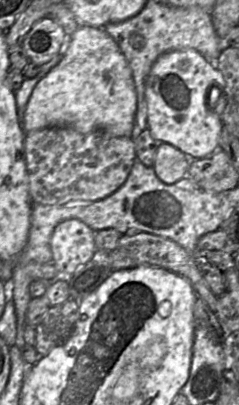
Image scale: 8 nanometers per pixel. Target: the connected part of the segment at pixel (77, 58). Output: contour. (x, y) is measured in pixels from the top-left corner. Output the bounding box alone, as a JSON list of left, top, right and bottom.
[23,25,137,137]

